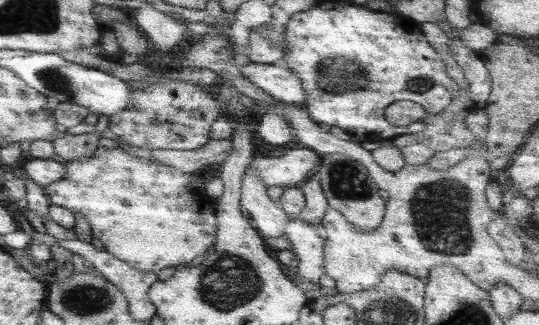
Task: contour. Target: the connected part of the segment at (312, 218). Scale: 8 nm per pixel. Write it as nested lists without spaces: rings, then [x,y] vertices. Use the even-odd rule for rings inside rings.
[[[313,171],[307,180],[298,185],[305,203],[296,216],[300,221],[315,228],[321,224],[321,218],[329,207],[316,178],[316,172]]]

